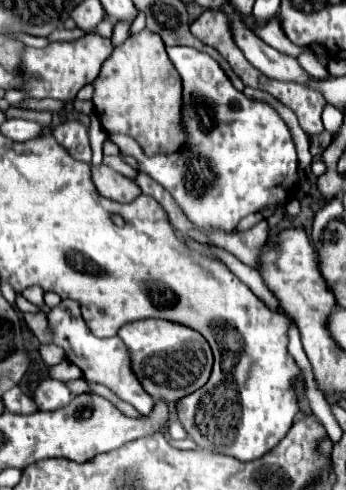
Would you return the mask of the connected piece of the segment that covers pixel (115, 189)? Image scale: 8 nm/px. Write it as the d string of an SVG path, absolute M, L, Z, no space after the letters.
M104 164L100 168L92 168L92 180L102 196L116 202L132 202L140 194L140 188L134 180L118 174Z

